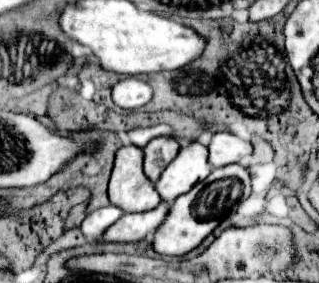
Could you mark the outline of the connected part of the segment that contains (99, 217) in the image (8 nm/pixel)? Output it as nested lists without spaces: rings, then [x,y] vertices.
[[[106,205],[106,207],[102,207],[102,209],[92,211],[92,213],[82,221],[80,229],[82,229],[84,237],[88,239],[88,243],[92,243],[92,241],[100,239],[100,237],[104,235],[104,231],[106,231],[110,225],[114,225],[122,215],[124,215],[122,209],[118,209],[118,207],[114,207],[114,205]]]

